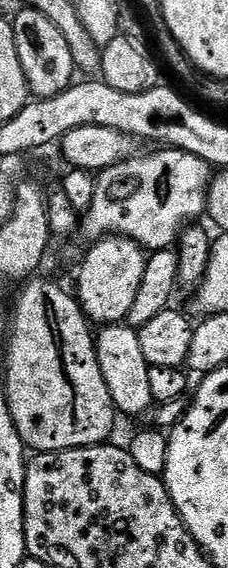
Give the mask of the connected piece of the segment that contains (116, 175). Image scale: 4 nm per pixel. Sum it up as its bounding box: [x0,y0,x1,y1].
[80,149,212,251]

